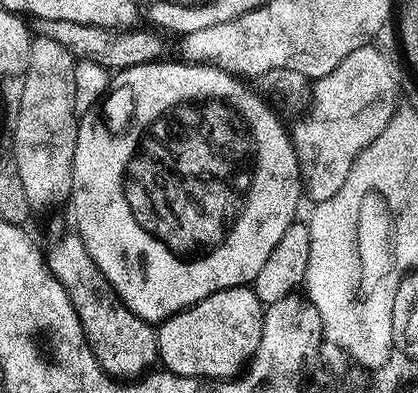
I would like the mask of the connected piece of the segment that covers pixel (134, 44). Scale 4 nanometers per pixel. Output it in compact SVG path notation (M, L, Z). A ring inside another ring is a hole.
M35 18L31 21L30 28L36 36L51 38L54 42L58 42L58 46L62 46L76 60L98 62L98 66L109 70L132 68L136 64L153 63L159 57L156 55L164 48L163 42L152 32L99 28L93 24L66 22L58 18Z

